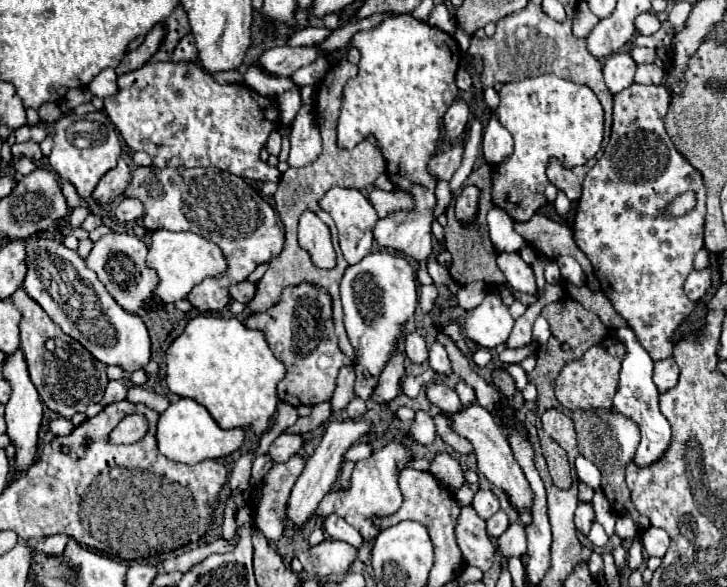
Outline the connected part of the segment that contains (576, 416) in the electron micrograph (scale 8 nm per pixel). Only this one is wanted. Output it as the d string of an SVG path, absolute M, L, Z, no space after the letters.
M590 409L590 411L564 411L564 413L574 421L580 455L584 455L588 461L592 461L600 469L602 491L604 491L606 499L610 501L612 509L616 511L616 515L628 515L632 521L636 521L638 529L648 529L650 521L648 521L648 517L642 517L636 511L636 507L632 505L630 493L626 487L626 479L624 479L624 469L632 461L636 447L640 443L640 431L636 429L636 423L628 421L628 417L616 417L616 413L612 413L612 411Z

